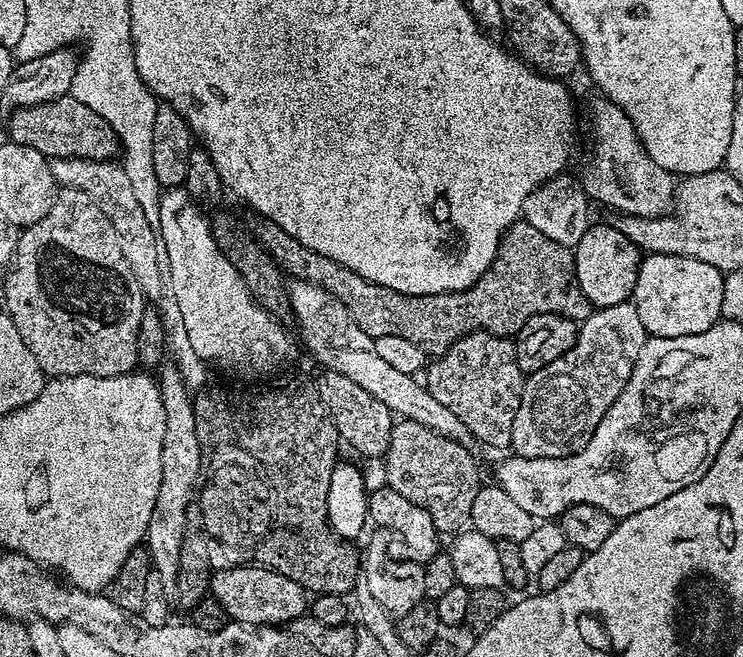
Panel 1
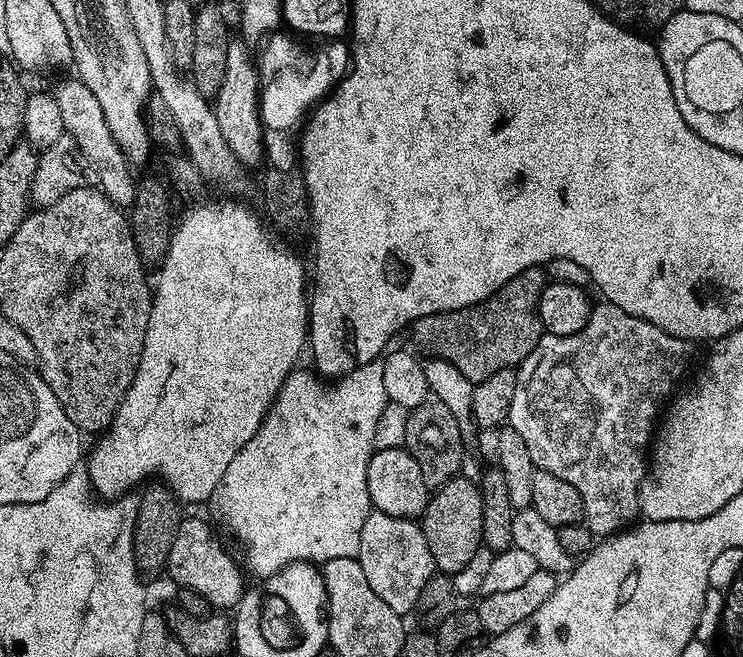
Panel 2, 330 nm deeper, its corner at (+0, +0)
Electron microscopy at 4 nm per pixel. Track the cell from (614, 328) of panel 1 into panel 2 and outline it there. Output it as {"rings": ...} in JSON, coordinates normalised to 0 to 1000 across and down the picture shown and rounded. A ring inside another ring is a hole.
{"rings":[[[808,460],[798,467],[789,496],[783,502],[778,502],[778,508],[728,510],[724,527],[719,527],[716,537],[705,546],[704,554],[699,556],[694,566],[692,612],[686,612],[682,644],[697,661],[703,661],[703,673],[708,673],[708,685],[713,685],[713,697],[721,705],[723,712],[767,734],[767,740],[773,740],[773,746],[778,746],[778,752],[783,752],[783,764],[794,781],[790,801],[798,817],[828,816],[830,810],[847,802],[861,785],[861,741],[875,705],[875,677],[880,670],[880,653],[884,650],[886,635],[890,632],[896,610],[911,595],[910,583],[919,575],[921,565],[925,563],[926,553],[931,548],[931,530],[933,525],[927,519],[913,514],[907,508],[896,508],[896,502],[880,496],[873,487],[865,487],[853,478],[843,478],[843,472],[825,463]]]}

